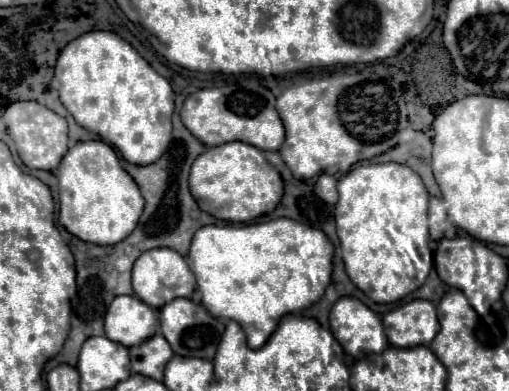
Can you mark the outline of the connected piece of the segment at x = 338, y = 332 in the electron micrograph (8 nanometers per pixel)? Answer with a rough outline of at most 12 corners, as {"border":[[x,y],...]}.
{"border":[[355,297],[333,305],[335,339],[355,359],[389,345],[381,319]]}

